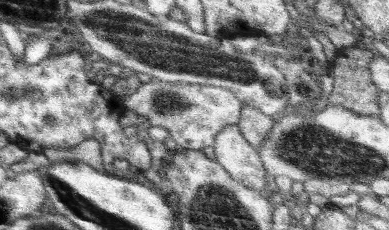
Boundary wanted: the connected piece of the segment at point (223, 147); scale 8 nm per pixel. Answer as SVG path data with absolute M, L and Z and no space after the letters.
M237 124L225 125L217 133L212 147L215 161L236 181L249 188L265 190L269 174L258 151L242 135Z

